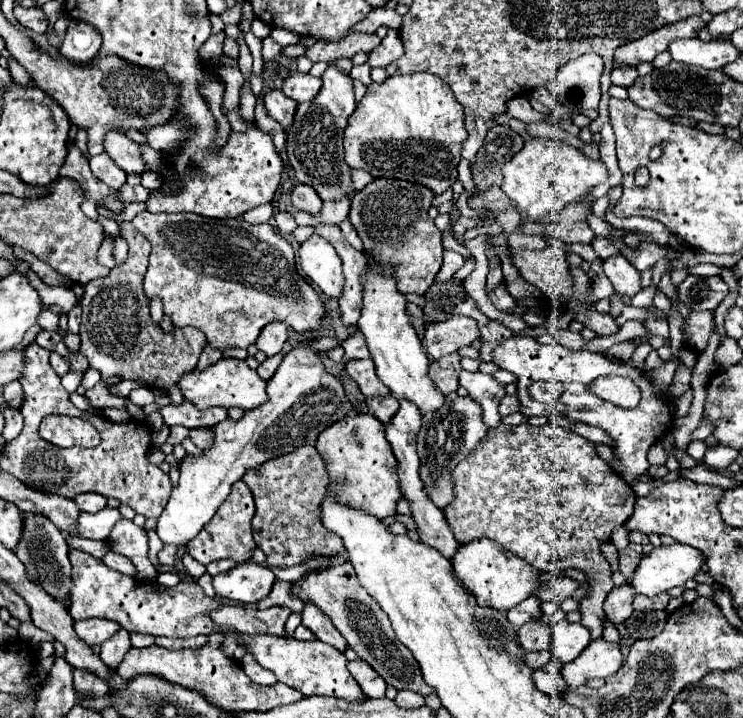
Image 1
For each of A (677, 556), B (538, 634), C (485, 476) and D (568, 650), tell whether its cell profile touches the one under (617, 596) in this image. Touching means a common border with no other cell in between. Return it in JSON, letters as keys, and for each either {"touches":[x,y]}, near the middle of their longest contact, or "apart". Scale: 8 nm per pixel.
{"A":{"touches":[632,586]},"B":"apart","C":{"touches":[604,601]},"D":"apart"}

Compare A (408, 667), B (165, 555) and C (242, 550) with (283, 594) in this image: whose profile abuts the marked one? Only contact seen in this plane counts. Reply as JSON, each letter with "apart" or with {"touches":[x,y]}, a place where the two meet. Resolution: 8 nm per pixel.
{"A":{"touches":[297,595]},"B":"apart","C":"apart"}

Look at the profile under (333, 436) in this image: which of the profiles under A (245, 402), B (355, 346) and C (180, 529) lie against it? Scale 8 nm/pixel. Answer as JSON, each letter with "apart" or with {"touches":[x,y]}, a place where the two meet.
{"A":"apart","B":"apart","C":{"touches":[330,425]}}

